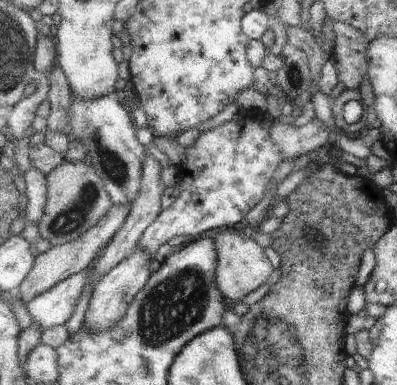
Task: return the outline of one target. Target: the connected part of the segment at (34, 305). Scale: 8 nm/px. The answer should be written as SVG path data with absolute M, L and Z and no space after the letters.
M87 271L75 273L67 280L56 284L51 290L34 298L26 306L31 318L40 324L42 331L69 322L83 294L87 276Z

